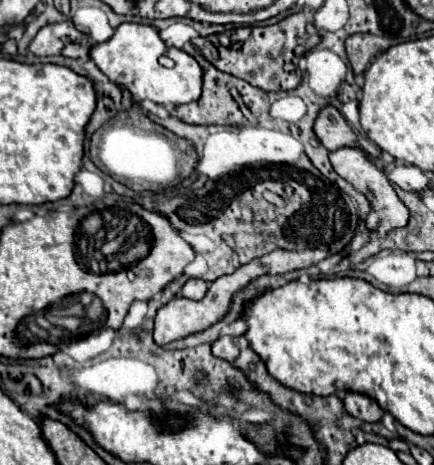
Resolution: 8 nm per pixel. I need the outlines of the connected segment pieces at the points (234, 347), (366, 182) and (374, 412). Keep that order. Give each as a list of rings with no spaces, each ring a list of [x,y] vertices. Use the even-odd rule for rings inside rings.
[[[222,336],[222,338],[218,338],[218,340],[212,344],[212,354],[214,354],[216,358],[226,360],[226,362],[234,362],[236,356],[240,354],[238,338],[234,338],[234,336]]]
[[[358,146],[338,148],[336,152],[328,152],[328,158],[330,158],[330,164],[332,164],[334,172],[338,176],[342,176],[346,182],[350,182],[356,190],[360,190],[372,202],[372,212],[366,218],[366,226],[370,230],[378,230],[380,226],[382,228],[386,228],[386,226],[400,228],[400,226],[408,224],[408,208],[398,200],[392,184],[388,182],[388,178],[384,174],[384,170],[376,168],[362,148],[358,148]]]
[[[346,392],[342,402],[344,402],[346,412],[362,422],[370,422],[370,424],[380,422],[384,416],[384,410],[380,408],[380,404],[376,404],[376,400],[358,392]]]

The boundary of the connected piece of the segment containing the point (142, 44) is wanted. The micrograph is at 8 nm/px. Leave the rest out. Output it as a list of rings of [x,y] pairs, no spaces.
[[[134,22],[120,24],[110,40],[96,44],[90,50],[90,58],[96,62],[96,66],[114,84],[130,90],[136,102],[152,100],[156,104],[178,106],[178,104],[188,104],[188,102],[198,100],[202,94],[202,68],[198,66],[198,62],[180,50],[180,56],[170,54],[176,66],[164,68],[158,64],[158,58],[162,54],[170,54],[170,48],[162,42],[158,31],[148,24],[134,24]]]

